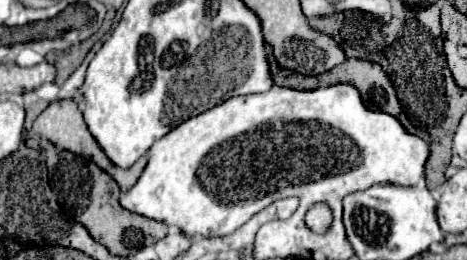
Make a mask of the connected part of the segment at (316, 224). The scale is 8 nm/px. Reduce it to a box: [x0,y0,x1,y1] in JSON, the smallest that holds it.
[306,203,330,233]

